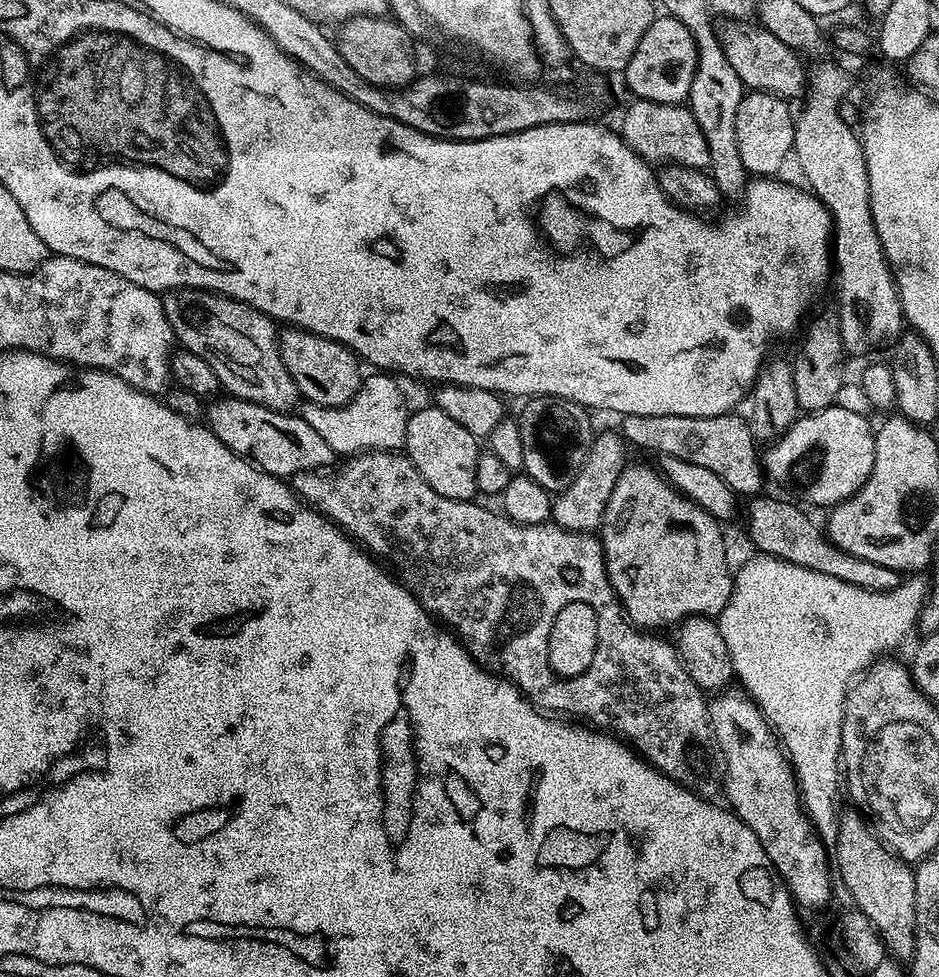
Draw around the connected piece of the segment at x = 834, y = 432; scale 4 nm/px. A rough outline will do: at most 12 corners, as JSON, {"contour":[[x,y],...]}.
{"contour":[[797,415],[762,452],[769,481],[835,506],[870,478],[871,419]]}

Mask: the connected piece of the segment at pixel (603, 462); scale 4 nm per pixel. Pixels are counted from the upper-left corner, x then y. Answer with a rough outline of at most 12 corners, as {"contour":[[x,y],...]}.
{"contour":[[617,431],[597,433],[570,486],[555,493],[551,523],[599,529],[626,467]]}

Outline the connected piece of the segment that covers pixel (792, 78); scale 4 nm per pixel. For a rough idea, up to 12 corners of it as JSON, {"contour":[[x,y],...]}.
{"contour":[[724,22],[720,45],[745,89],[793,98],[801,53],[759,23]]}

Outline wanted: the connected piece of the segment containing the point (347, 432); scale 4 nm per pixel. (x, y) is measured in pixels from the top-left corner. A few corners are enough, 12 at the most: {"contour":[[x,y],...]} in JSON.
{"contour":[[393,375],[363,379],[342,407],[301,407],[338,456],[404,447]]}

